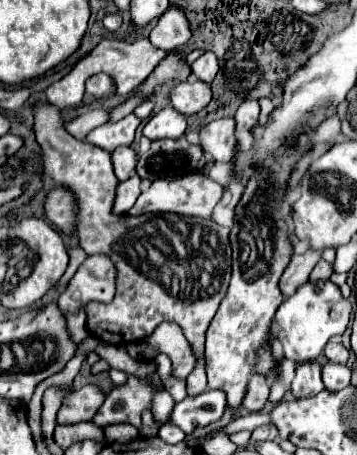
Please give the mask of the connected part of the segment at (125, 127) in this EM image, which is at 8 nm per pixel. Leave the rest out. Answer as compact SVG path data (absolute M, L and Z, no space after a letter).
M127 115L123 117L121 121L115 121L115 123L105 123L101 127L95 127L89 135L87 135L87 141L97 145L97 147L103 147L107 149L109 153L113 153L117 147L121 145L131 145L133 143L133 137L135 137L135 129L139 127L141 119L137 115Z

